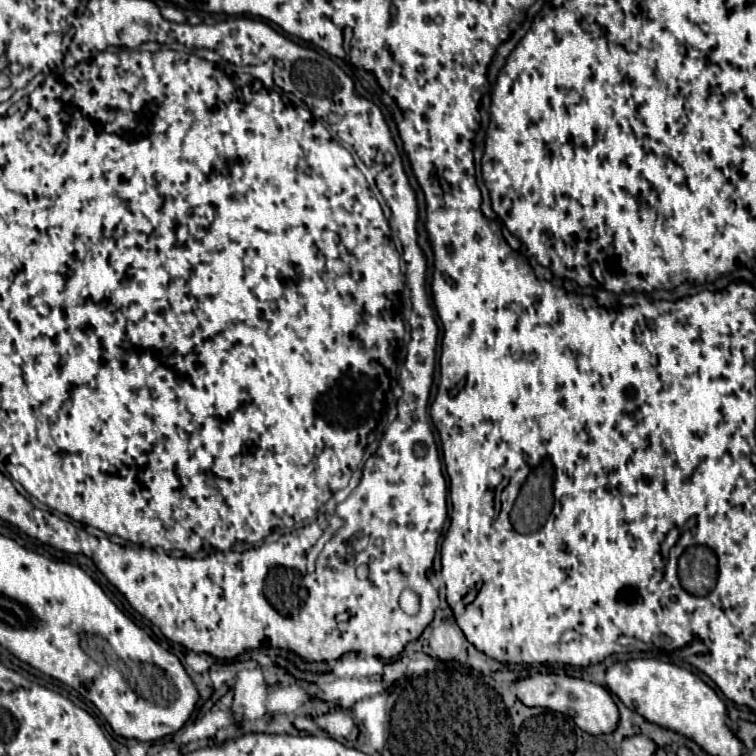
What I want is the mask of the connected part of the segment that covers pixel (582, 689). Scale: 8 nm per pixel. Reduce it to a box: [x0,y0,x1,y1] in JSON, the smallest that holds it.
[514,673,618,735]

